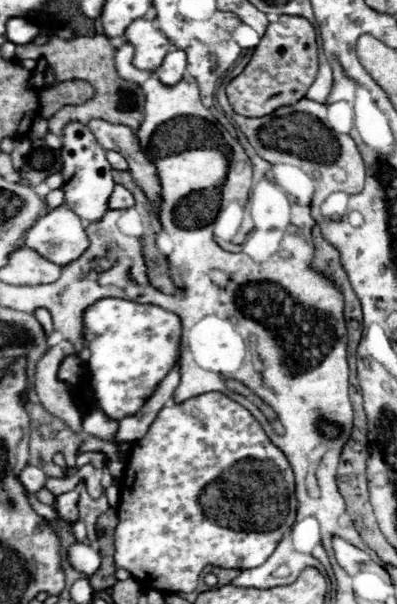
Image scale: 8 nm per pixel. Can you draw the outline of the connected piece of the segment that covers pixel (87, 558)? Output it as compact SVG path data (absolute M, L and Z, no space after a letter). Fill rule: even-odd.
M73 543L67 549L67 559L73 569L77 569L85 575L93 575L101 565L99 551L93 549L91 545L85 545L85 543Z

